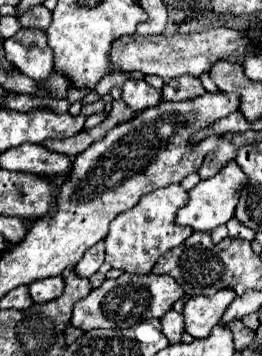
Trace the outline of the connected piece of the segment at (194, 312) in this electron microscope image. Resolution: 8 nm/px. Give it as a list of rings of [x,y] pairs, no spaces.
[[[220,290],[214,296],[196,296],[190,298],[184,306],[184,322],[186,332],[192,338],[206,338],[210,330],[220,322],[228,304],[236,298],[234,292]]]

